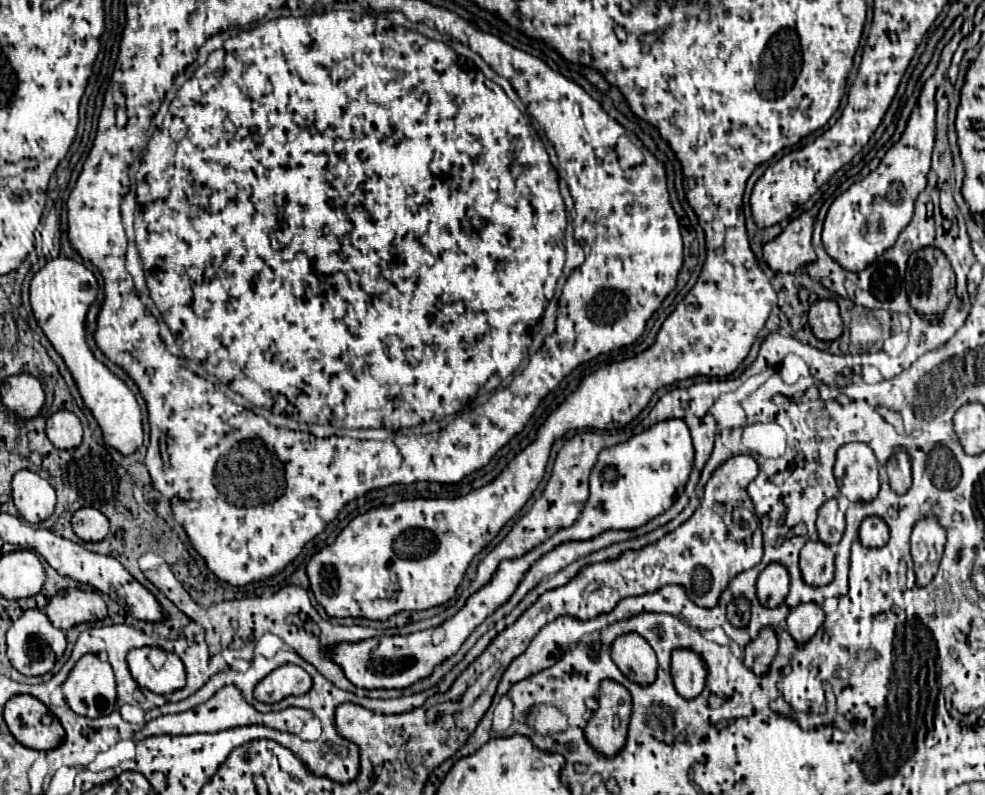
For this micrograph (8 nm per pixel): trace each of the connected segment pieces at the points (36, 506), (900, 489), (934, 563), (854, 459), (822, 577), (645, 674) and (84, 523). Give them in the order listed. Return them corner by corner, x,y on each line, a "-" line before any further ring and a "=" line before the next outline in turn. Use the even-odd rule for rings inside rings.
20,470
14,476
12,496
20,516
30,524
40,524
46,518
50,518
56,506
54,488
30,470
=
898,452
890,462
886,464
890,488
896,494
906,494
912,486
912,470
910,470
910,458
906,452
=
936,518
920,520
912,530
912,558
916,572
916,586
926,586
938,572
946,544
946,530
=
864,442
844,444
836,452
834,478
850,502
872,502
878,496
878,460
=
808,540
800,550
800,572
810,586
830,584
834,580
834,550
822,542
=
640,634
616,638
612,644
612,660
628,680
640,686
648,686
656,680
656,654
=
80,508
72,516
72,528
84,542
100,542
108,534
108,518
96,508

